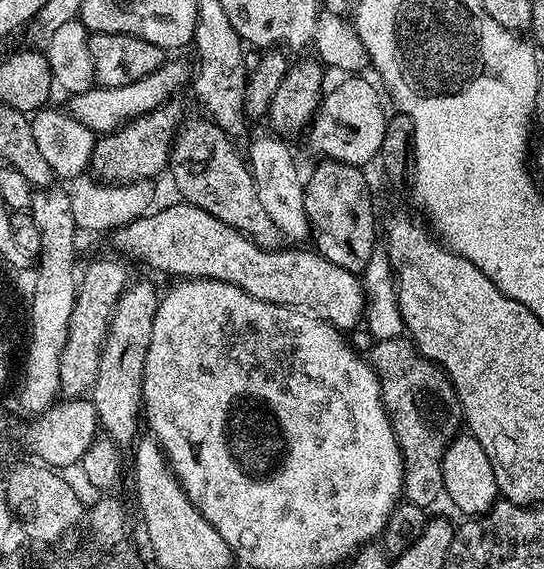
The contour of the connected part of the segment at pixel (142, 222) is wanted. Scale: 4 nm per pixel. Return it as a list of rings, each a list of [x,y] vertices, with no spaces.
[[[175,201],[175,204],[137,217],[131,223],[122,225],[111,234],[114,247],[123,251],[129,257],[139,257],[149,263],[155,270],[179,279],[195,277],[211,278],[214,281],[231,283],[248,294],[255,295],[267,303],[289,305],[293,309],[304,309],[321,321],[334,325],[342,331],[352,331],[362,324],[367,308],[367,294],[364,290],[362,278],[346,268],[338,267],[316,250],[307,251],[305,247],[279,247],[265,249],[255,244],[245,233],[231,227],[222,220],[215,218],[210,212],[187,204]]]

